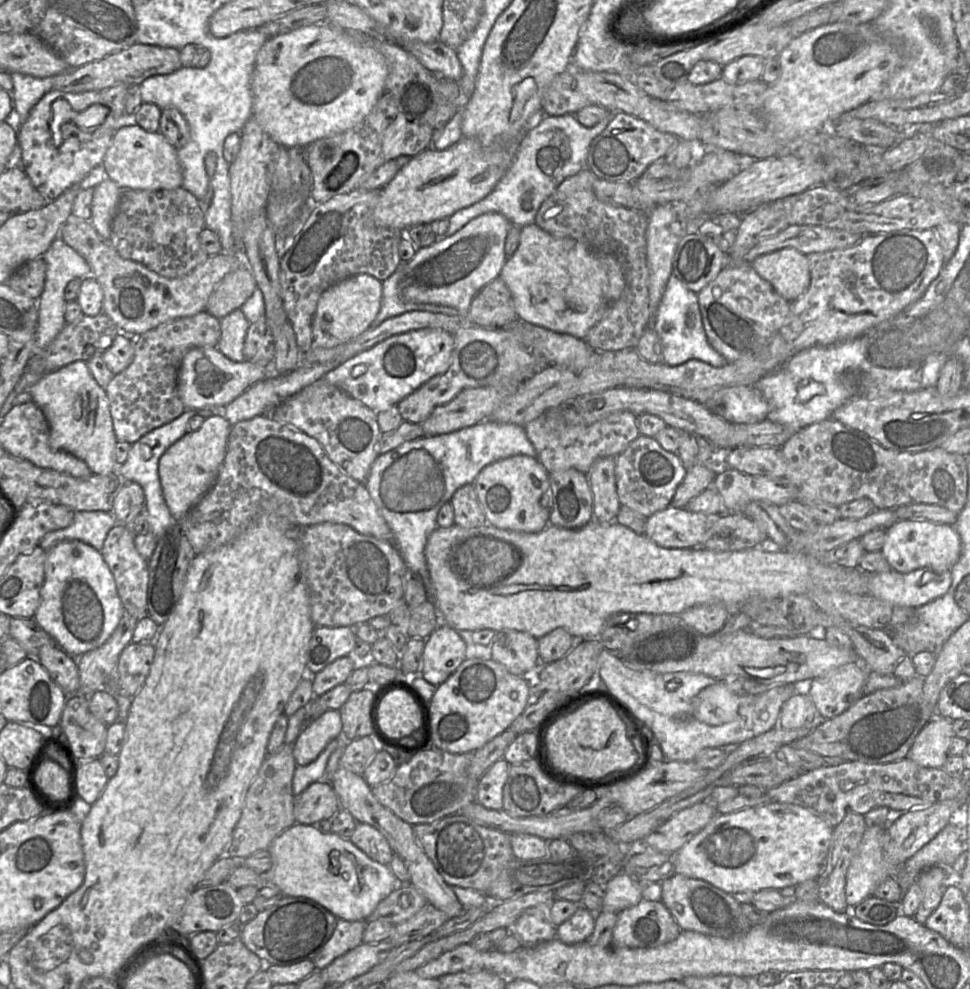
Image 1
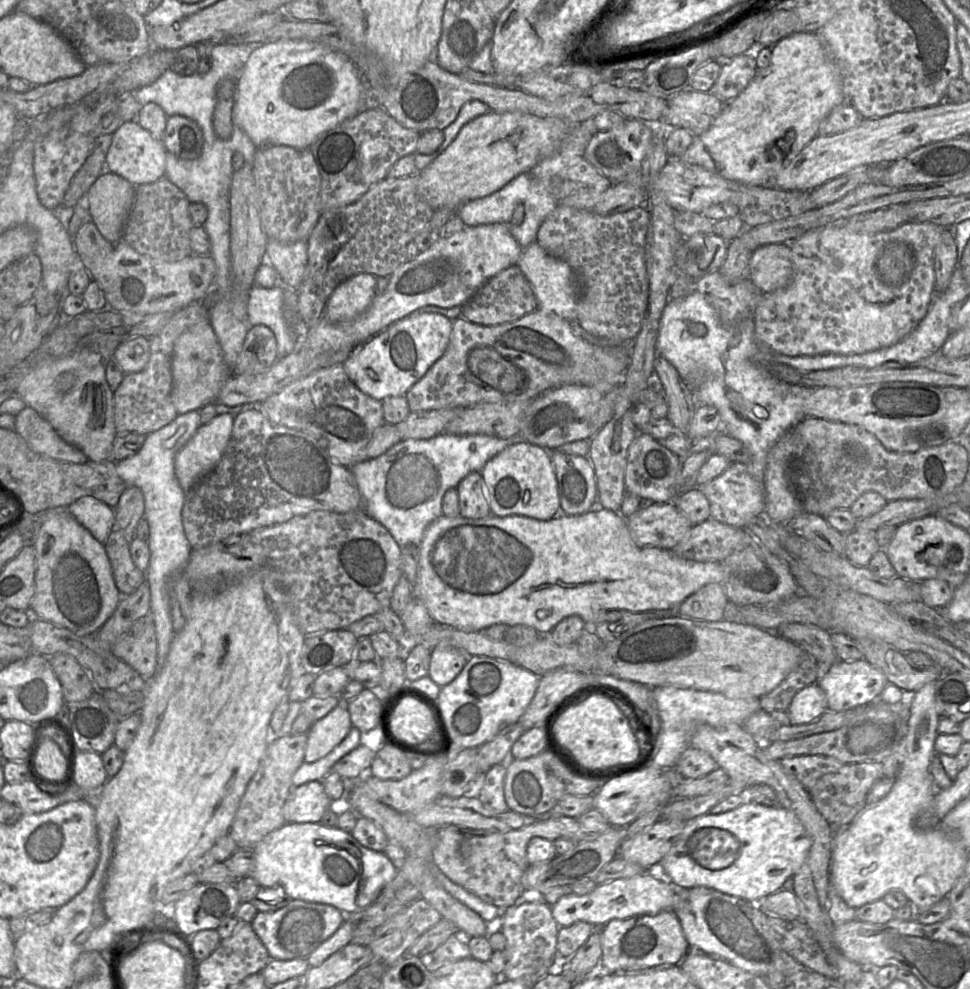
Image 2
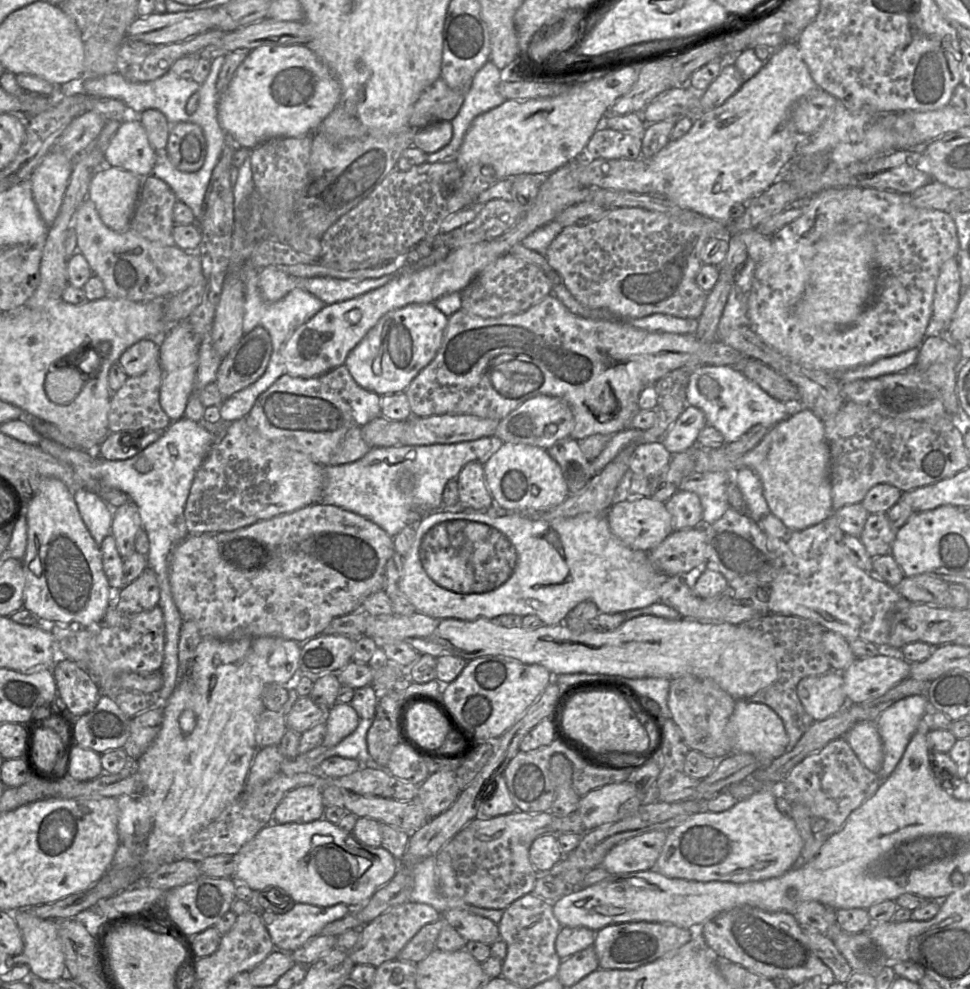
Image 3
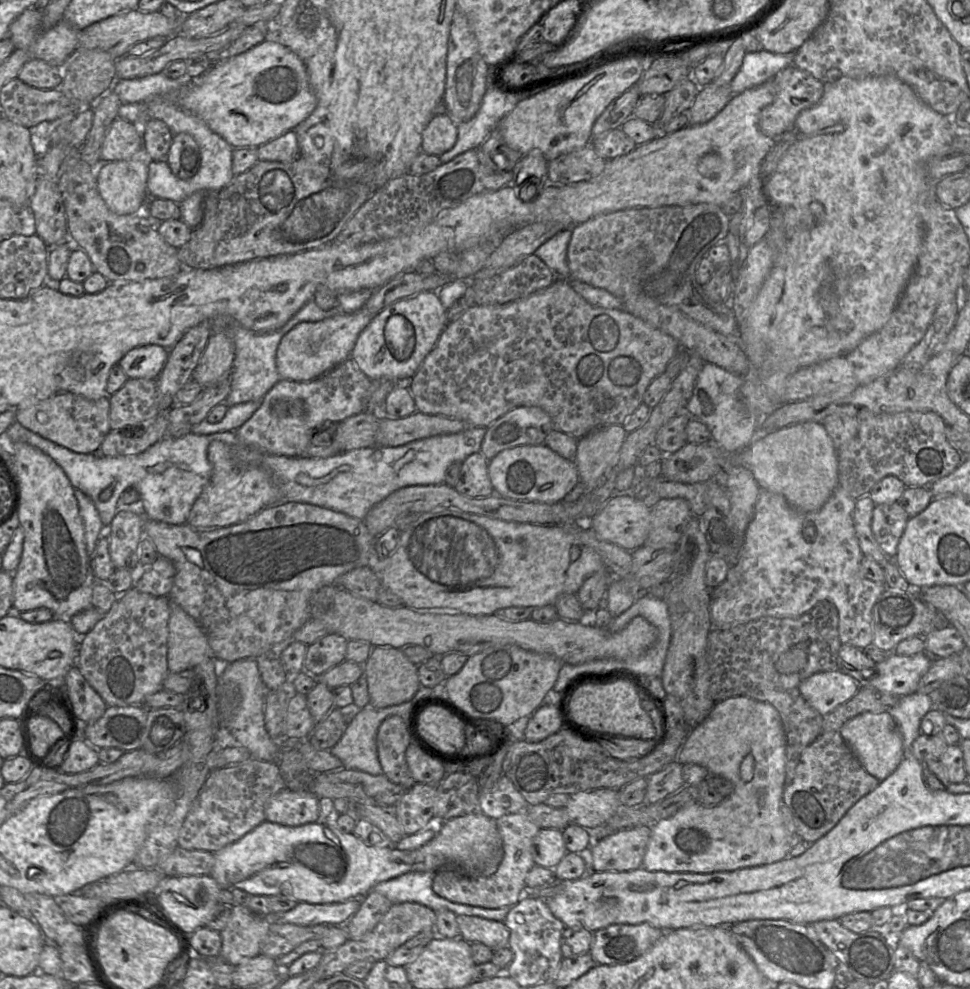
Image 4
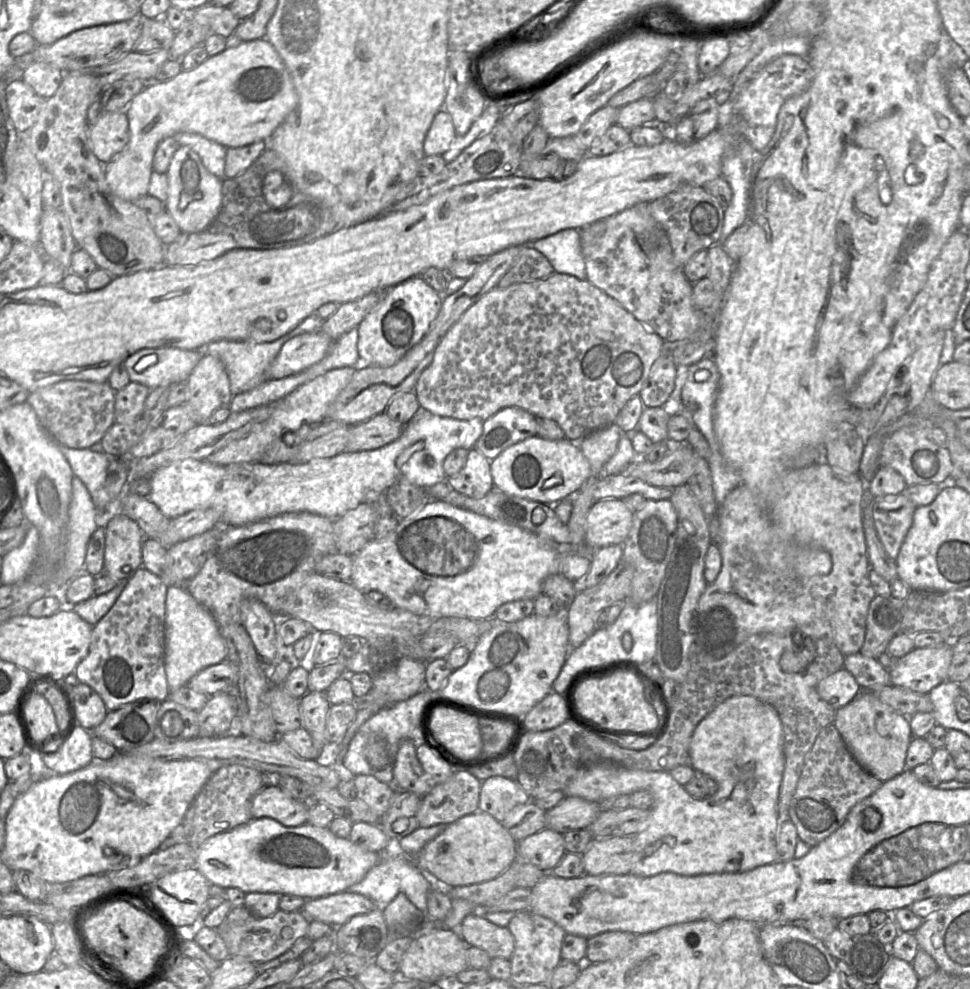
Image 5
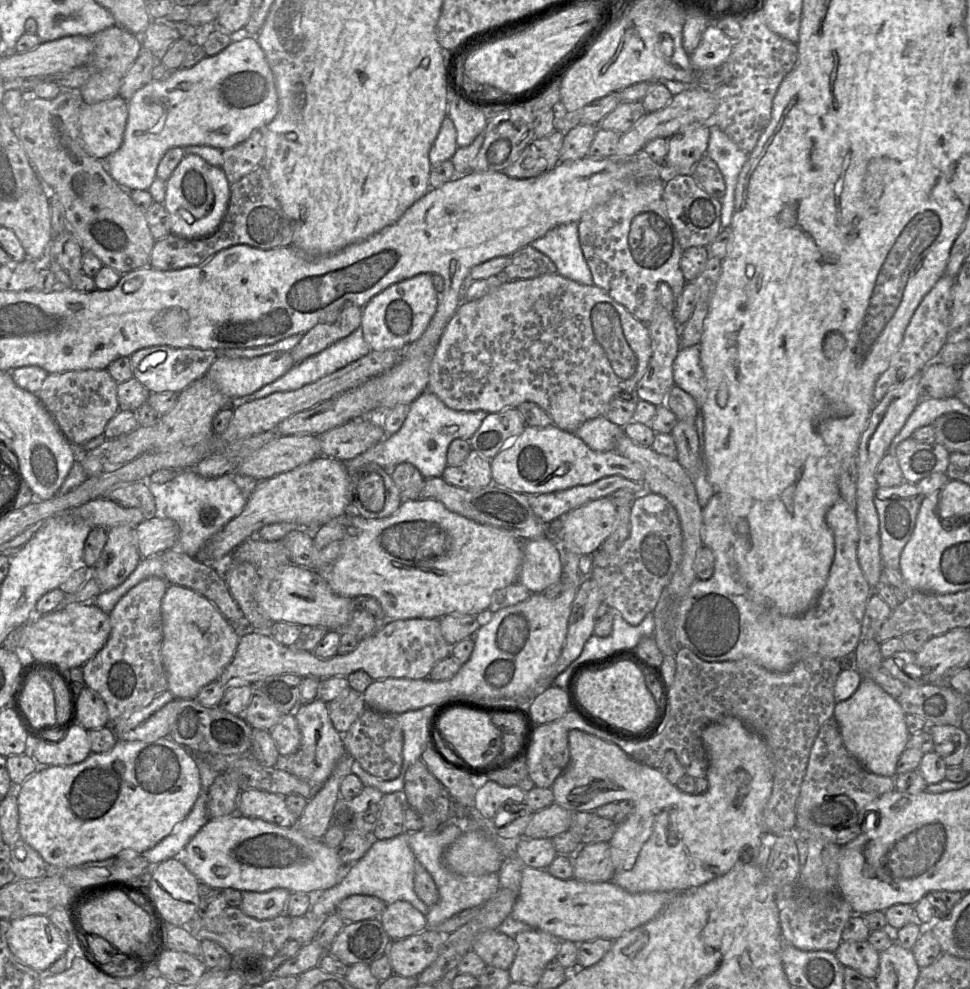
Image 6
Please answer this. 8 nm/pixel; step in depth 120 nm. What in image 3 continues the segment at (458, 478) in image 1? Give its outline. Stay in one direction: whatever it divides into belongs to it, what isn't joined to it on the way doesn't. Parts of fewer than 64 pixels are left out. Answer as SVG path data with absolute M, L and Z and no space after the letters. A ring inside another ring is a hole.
M481 437L452 444L372 448L354 462L324 466L320 502L362 515L394 537L404 527L416 525L426 514L442 510L446 483L457 478L467 463L478 460L484 464L496 446L494 437Z

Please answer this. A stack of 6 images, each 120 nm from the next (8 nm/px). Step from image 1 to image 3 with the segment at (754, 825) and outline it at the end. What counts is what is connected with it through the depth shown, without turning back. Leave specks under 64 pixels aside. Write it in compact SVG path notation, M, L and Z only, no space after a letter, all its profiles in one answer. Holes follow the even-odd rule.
M777 786L764 788L746 799L738 800L726 811L713 813L703 810L692 815L668 831L655 869L669 878L698 882L721 881L741 884L782 876L794 868L794 863L801 856L803 840L793 819L784 816L777 809L775 801L778 793Z

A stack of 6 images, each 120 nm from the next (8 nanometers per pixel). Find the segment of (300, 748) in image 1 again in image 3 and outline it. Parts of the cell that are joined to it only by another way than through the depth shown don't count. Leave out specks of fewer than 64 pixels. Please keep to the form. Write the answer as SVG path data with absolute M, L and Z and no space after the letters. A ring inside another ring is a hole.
M337 702L326 711L324 718L326 734L323 742L308 751L305 755L308 756L308 758L316 758L329 748L335 746L354 731L359 720L359 715L350 703Z

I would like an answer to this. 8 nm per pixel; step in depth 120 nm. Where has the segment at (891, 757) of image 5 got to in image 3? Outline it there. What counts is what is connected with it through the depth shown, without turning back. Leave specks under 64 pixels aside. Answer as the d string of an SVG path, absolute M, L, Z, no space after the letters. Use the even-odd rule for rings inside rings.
M876 722L857 723L843 737L861 763L878 774L883 763L883 745Z

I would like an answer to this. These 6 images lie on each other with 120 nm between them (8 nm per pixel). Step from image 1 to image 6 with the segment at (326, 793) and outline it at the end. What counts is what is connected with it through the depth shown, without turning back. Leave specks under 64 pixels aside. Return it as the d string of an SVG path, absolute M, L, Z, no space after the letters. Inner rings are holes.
M258 789L240 792L237 799L237 813L279 827L296 827L298 821L298 817L295 817L286 806L285 797Z

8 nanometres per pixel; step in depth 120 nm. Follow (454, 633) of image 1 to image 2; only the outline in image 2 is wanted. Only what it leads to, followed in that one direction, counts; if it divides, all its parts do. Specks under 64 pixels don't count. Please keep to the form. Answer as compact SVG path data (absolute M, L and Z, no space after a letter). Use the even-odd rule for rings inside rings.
M441 641L430 652L427 675L439 686L451 682L462 670L467 655L448 641Z

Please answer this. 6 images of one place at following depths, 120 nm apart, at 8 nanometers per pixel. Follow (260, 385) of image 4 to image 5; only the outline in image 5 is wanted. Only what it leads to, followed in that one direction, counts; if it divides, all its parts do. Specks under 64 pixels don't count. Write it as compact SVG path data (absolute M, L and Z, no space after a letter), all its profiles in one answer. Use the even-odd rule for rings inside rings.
M314 313L305 318L293 330L272 342L257 343L251 341L217 340L209 343L204 351L217 357L224 364L230 380L231 392L234 396L249 391L267 381L269 366L284 343L297 335L320 330L323 322L324 320L317 313Z

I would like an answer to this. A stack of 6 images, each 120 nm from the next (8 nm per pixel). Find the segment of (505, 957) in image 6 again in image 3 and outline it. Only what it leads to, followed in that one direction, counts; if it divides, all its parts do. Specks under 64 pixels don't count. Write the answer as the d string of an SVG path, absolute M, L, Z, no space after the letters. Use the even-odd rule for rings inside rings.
M447 910L442 914L442 919L451 925L466 942L476 941L491 947L500 938L497 924L488 918L465 910Z

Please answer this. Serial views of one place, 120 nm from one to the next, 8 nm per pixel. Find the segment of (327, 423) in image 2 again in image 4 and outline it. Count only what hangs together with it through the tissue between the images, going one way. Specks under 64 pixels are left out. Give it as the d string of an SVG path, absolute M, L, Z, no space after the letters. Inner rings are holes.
M351 358L308 382L279 379L262 397L254 414L236 430L236 435L242 443L270 454L301 457L316 429L326 423L340 423L367 411L373 386L373 380Z

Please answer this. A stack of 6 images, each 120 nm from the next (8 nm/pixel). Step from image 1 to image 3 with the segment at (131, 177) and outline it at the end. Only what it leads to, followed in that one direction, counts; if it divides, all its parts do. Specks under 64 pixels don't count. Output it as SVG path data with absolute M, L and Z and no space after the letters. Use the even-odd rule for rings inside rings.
M138 120L122 121L104 152L106 163L140 178L152 175L156 156L157 152Z

